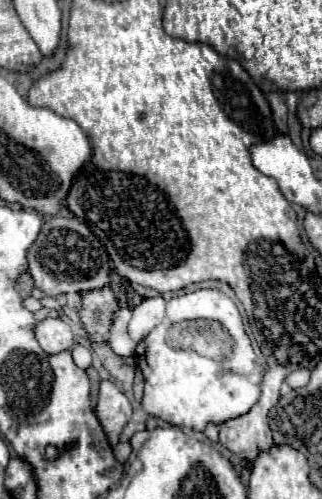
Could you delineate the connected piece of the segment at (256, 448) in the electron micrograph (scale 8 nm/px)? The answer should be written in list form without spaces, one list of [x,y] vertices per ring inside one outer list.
[[[262,386],[262,396],[248,414],[220,424],[220,444],[234,452],[246,468],[252,468],[254,458],[272,446],[268,412],[278,404],[278,398],[280,386]]]

